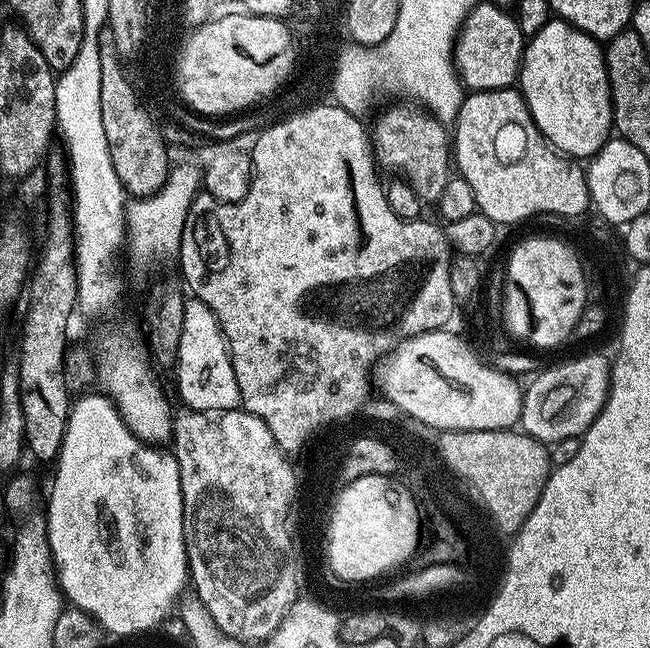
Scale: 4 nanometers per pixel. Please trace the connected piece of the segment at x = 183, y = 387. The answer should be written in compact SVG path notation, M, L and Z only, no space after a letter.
M192 298L185 306L185 318L182 322L181 341L176 345L176 384L180 387L180 396L188 403L187 407L194 412L205 414L219 414L239 409L242 404L240 386L236 377L233 357L229 347L229 341L225 337L225 330L219 317L212 312L210 306L203 301Z

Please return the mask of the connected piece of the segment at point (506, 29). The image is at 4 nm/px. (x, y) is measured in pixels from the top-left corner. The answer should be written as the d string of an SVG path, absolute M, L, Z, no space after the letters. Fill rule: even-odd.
M480 2L468 11L457 31L452 63L465 89L489 92L495 88L511 88L517 83L525 47L526 38L520 32L515 15L508 13L507 16L498 5Z

